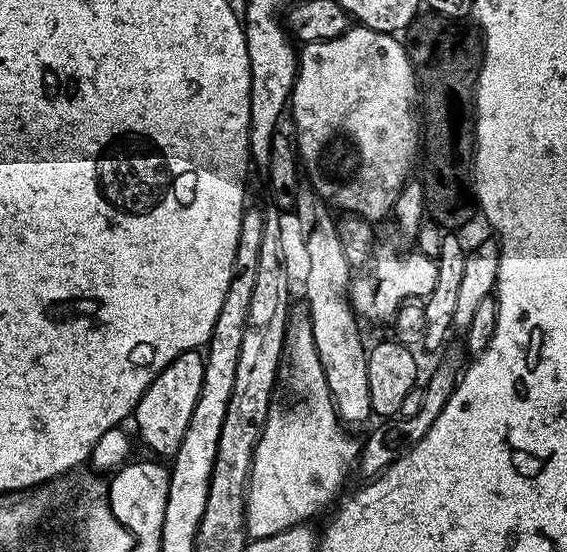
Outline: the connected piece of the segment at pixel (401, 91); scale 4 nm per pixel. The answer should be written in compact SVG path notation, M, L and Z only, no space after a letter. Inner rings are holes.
M350 27L335 39L310 41L300 50L297 81L291 98L293 125L297 128L297 156L304 172L313 176L312 188L334 210L345 209L341 211L364 217L370 223L392 210L399 191L410 176L413 152L419 149L419 121L415 116L418 97L413 65L404 44L392 33ZM321 157L333 157L333 181L321 170Z

